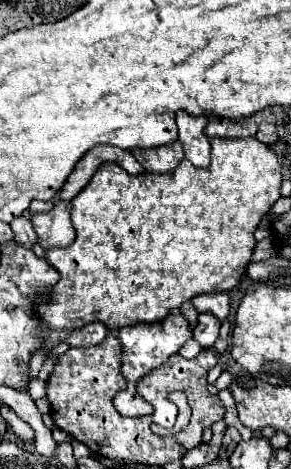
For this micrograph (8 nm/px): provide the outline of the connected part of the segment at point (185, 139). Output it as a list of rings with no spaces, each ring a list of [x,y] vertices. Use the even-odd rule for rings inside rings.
[[[185,111],[177,113],[177,127],[179,127],[179,143],[183,145],[185,157],[195,165],[195,167],[207,167],[209,165],[209,151],[211,143],[205,135],[205,125],[207,117],[193,117]]]

